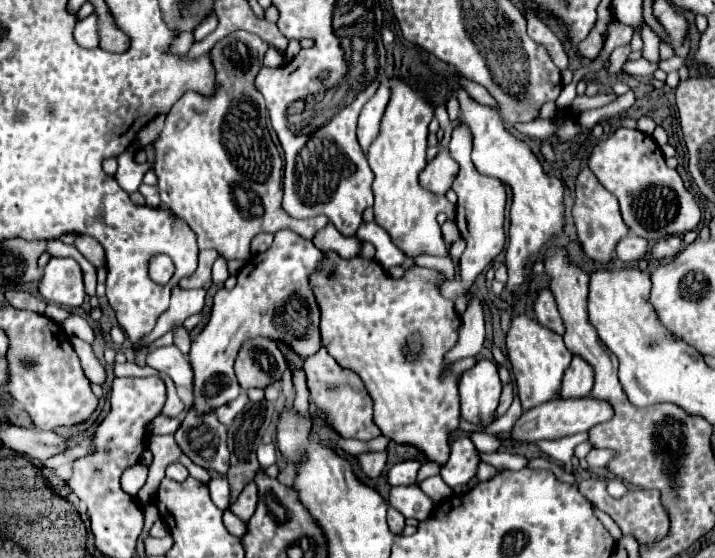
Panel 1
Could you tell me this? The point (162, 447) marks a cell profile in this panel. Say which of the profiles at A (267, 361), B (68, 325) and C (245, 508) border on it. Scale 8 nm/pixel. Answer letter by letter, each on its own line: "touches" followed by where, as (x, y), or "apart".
A: apart
B: apart
C: apart

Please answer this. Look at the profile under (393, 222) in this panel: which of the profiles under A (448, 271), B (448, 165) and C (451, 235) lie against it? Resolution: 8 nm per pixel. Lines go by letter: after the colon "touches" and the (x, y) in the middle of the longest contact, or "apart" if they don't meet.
A: touches (431, 255)
B: touches (422, 186)
C: touches (442, 236)

